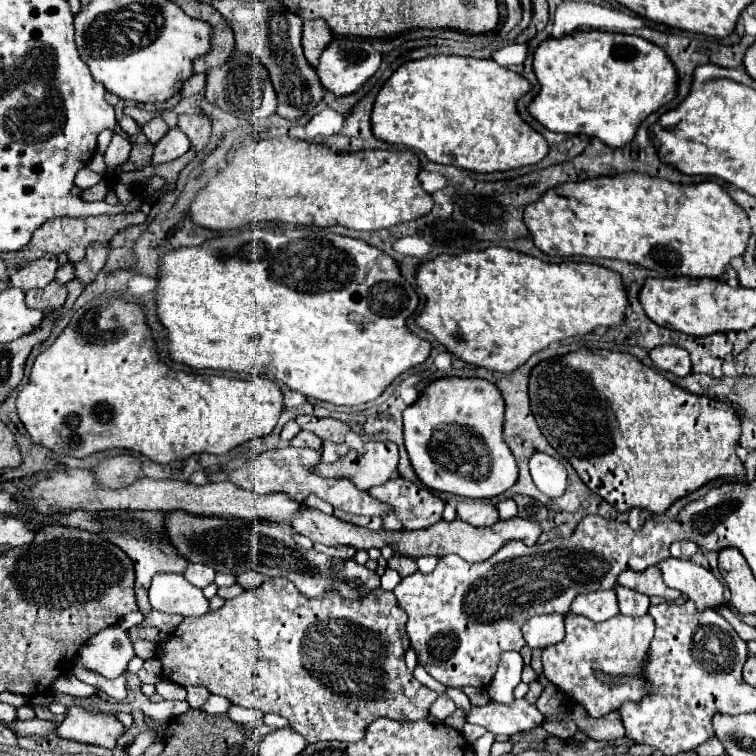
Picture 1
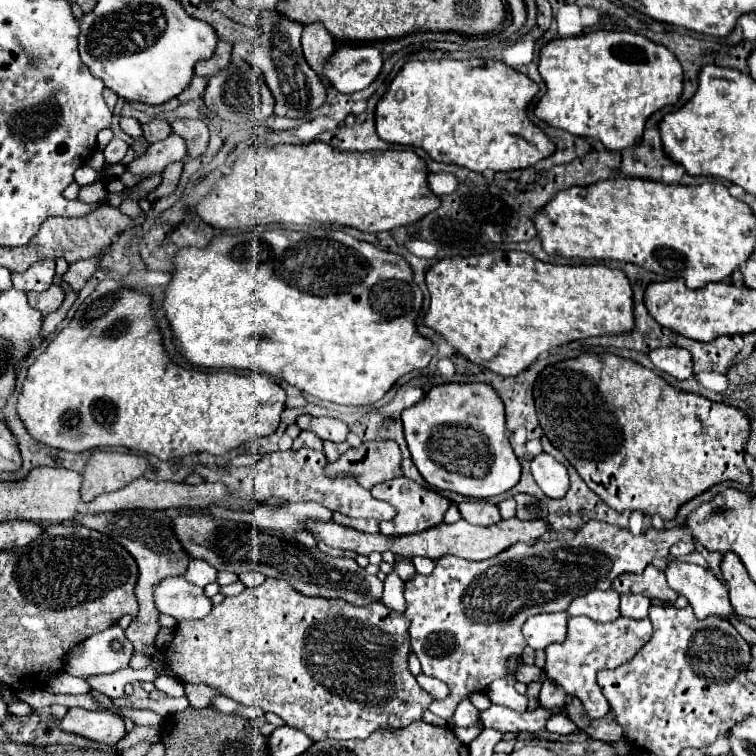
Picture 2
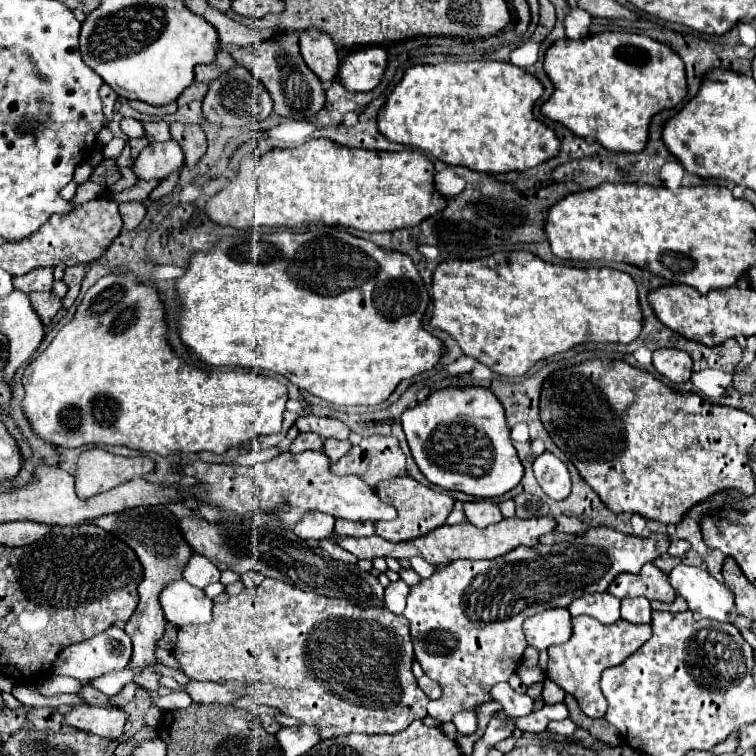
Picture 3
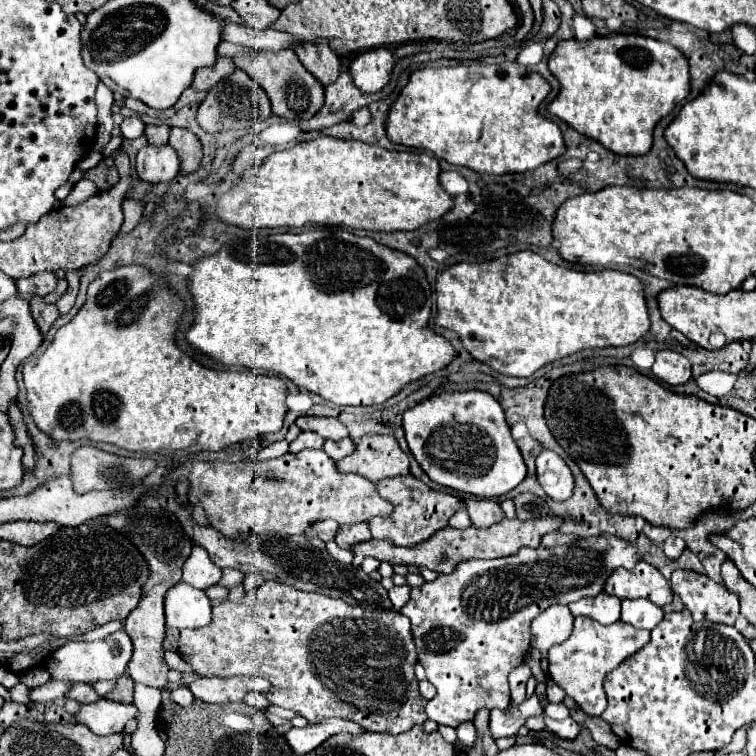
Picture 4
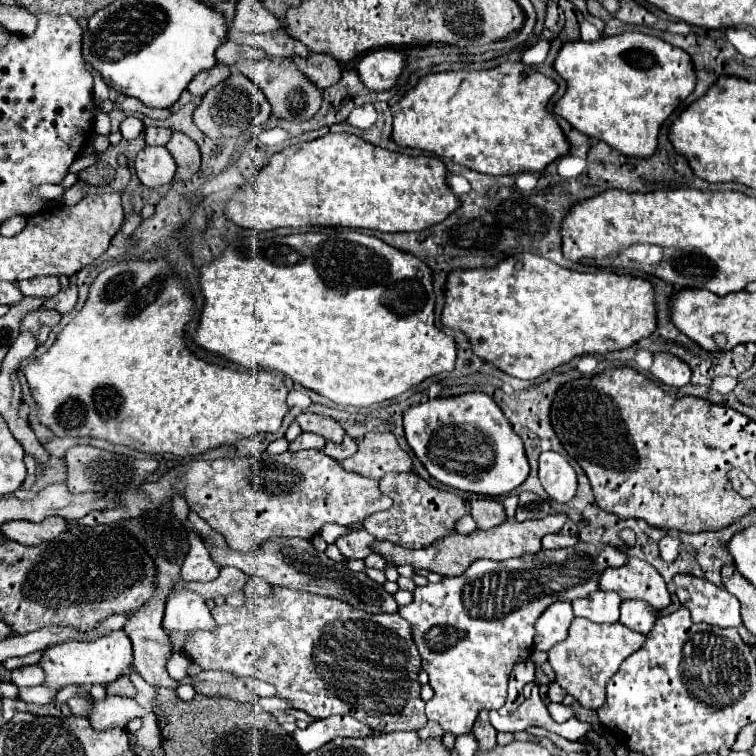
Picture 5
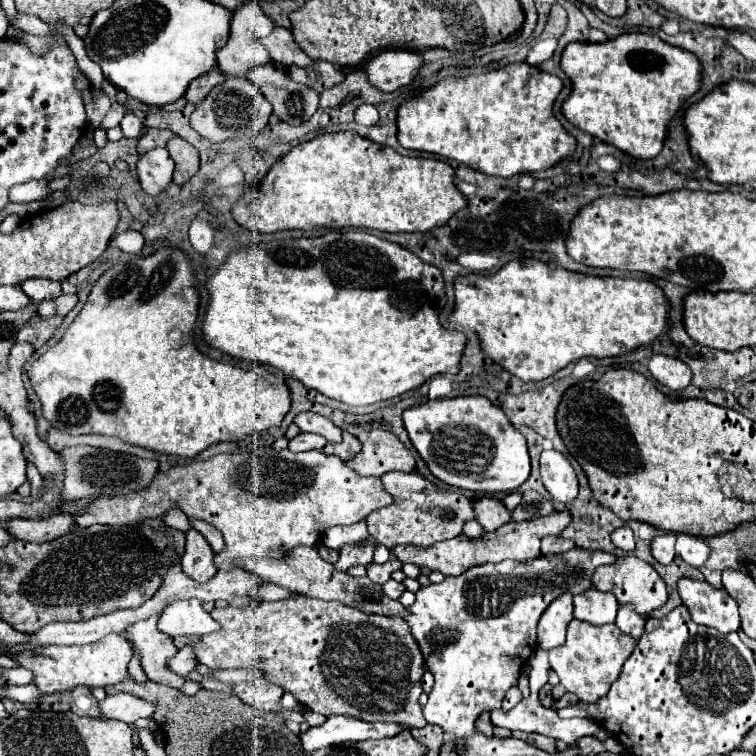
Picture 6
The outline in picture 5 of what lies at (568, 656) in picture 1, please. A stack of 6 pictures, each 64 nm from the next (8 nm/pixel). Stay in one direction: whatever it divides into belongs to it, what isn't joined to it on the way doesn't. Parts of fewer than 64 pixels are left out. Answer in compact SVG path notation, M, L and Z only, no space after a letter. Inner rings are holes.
M574 618L568 628L568 638L548 652L548 662L556 672L556 682L584 708L596 710L606 700L608 680L618 672L624 658L634 654L640 644L644 644L644 634L624 628L620 622L594 624L586 618Z

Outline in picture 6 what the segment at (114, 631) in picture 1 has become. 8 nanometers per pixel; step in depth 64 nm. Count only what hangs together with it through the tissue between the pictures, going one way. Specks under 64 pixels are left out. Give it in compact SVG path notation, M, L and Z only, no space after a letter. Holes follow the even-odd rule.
M108 634L98 642L84 646L44 646L34 648L32 652L20 652L20 656L10 656L18 662L18 666L34 672L34 686L42 694L68 692L76 686L108 686L118 684L128 678L128 662L132 658L132 648L122 634Z

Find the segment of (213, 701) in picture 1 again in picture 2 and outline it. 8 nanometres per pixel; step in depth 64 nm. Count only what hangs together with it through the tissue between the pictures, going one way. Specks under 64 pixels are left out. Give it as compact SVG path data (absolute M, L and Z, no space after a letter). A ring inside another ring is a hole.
M226 696L216 698L216 700L212 702L212 706L216 706L216 708L218 708L220 712L224 712L224 714L230 714L230 712L236 712L238 708L242 708L240 702L236 702L236 700L232 700L232 698L226 698Z

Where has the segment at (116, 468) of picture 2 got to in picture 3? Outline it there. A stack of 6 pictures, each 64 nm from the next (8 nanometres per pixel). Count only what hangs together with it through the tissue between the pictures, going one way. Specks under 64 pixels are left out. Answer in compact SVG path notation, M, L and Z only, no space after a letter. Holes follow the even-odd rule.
M88 448L80 454L76 464L76 472L74 472L76 490L88 488L100 494L132 478L146 476L152 470L154 470L154 460L150 460L148 456L124 458L124 456L114 456L100 448ZM84 476L88 476L90 482L86 482Z

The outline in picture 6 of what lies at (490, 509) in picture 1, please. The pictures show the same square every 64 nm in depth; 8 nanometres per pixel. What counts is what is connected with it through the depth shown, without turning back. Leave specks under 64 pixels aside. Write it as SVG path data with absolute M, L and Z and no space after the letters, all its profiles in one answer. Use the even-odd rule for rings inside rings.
M484 496L476 500L474 508L476 508L476 520L482 524L486 532L494 532L502 524L510 522L510 512L506 510L506 506L492 496Z

